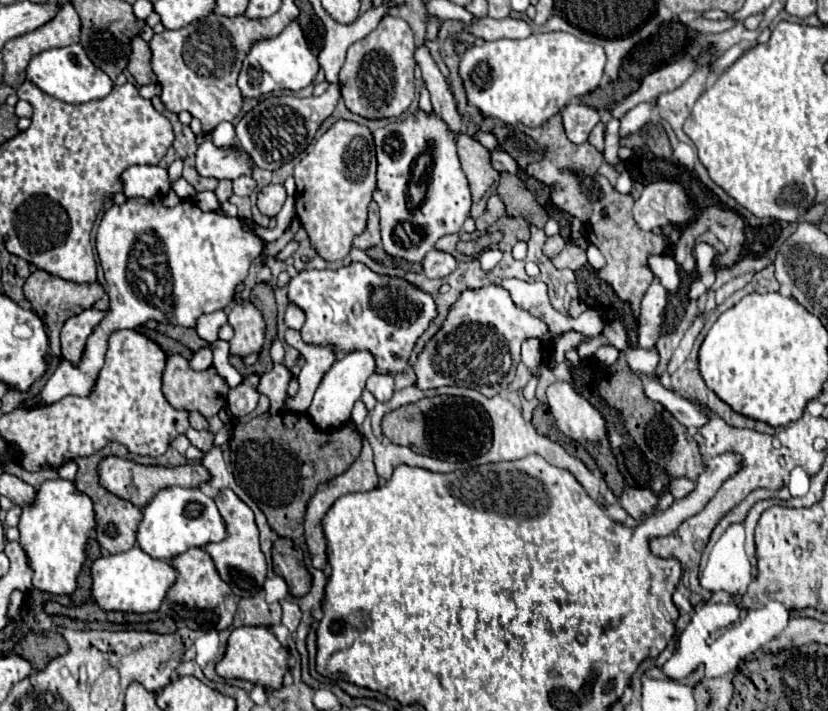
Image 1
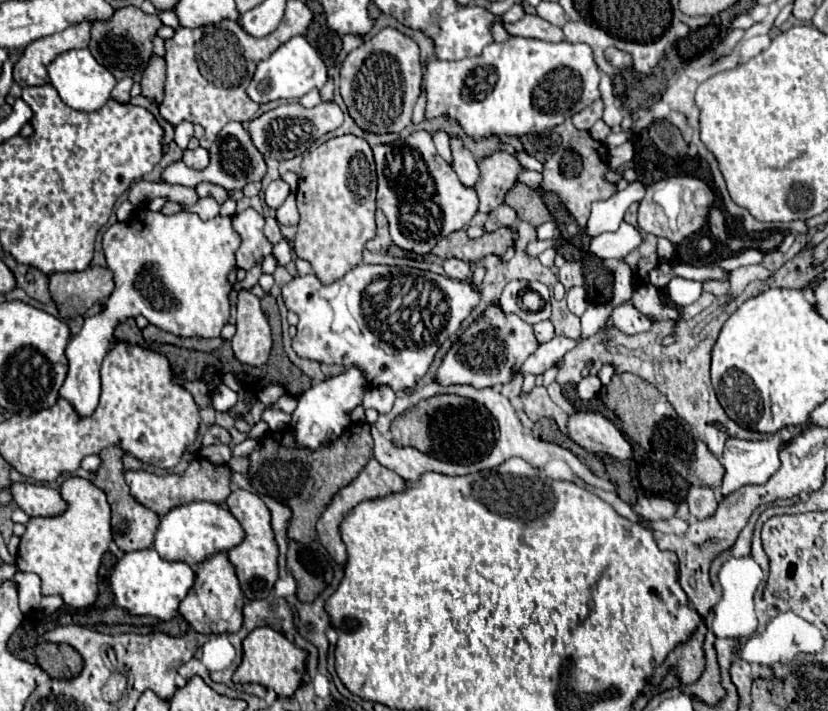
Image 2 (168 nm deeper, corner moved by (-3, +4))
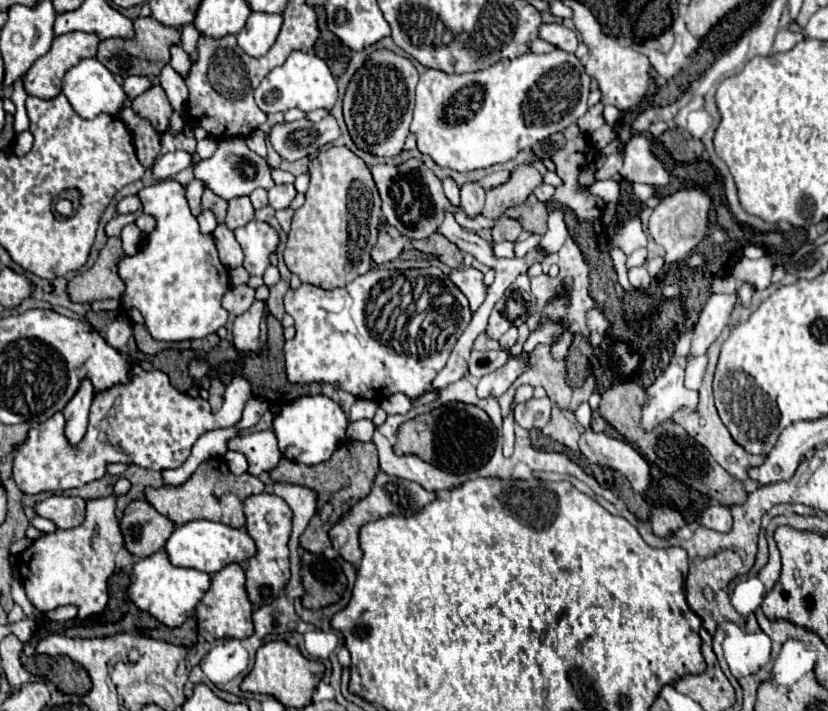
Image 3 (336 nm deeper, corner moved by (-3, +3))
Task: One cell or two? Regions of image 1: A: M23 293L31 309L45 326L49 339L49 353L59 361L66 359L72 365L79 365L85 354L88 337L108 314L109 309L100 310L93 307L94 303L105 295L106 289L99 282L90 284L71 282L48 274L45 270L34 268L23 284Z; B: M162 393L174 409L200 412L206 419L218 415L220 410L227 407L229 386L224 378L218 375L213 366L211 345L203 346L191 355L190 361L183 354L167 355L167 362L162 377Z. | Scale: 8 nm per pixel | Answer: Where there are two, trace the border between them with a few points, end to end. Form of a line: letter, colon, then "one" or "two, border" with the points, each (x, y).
A: two, border (93, 307), (88, 307), (71, 315), (61, 325), (58, 338), (63, 358)
B: two, border (189, 361), (189, 364), (196, 370), (212, 365)

